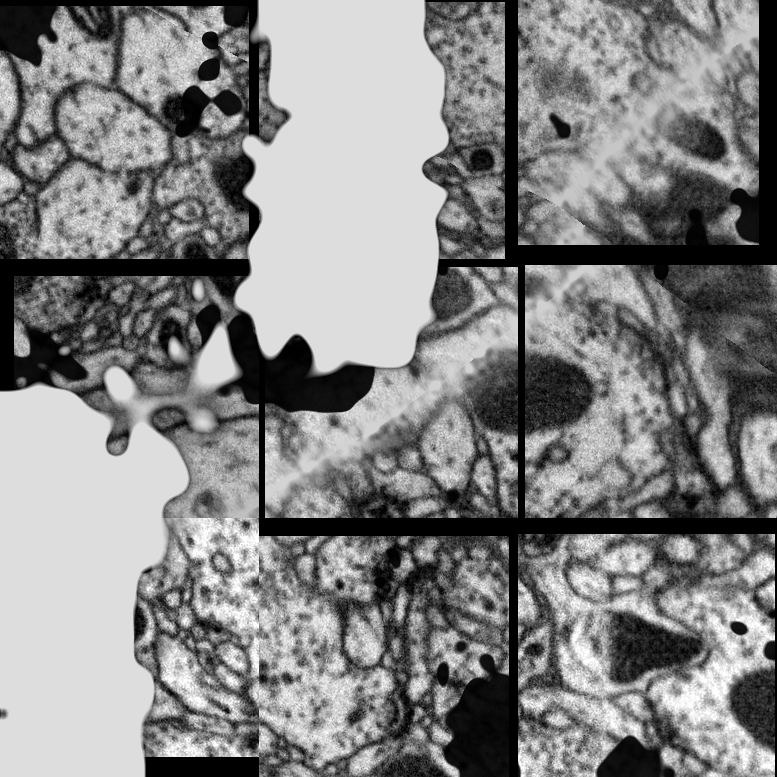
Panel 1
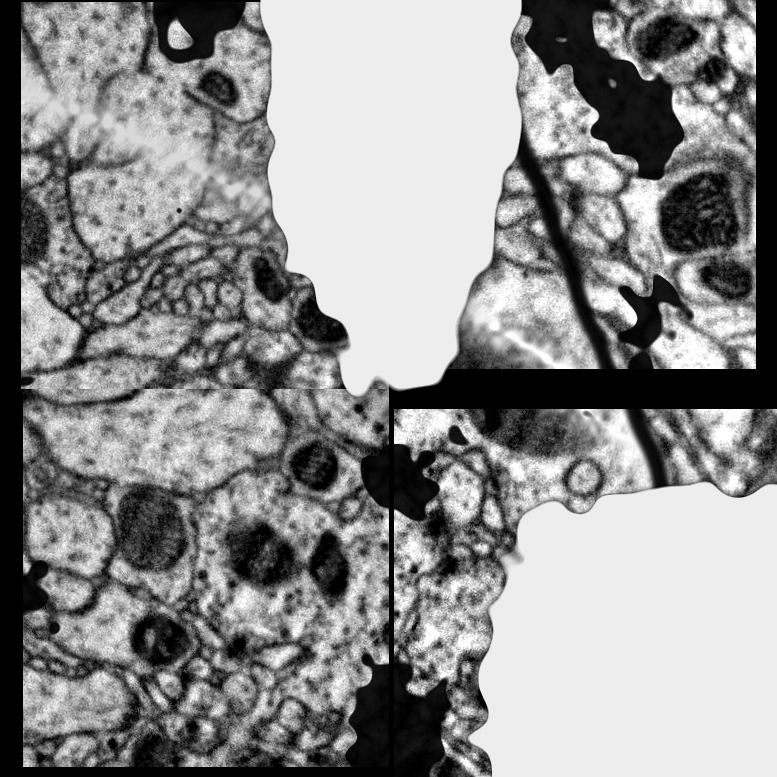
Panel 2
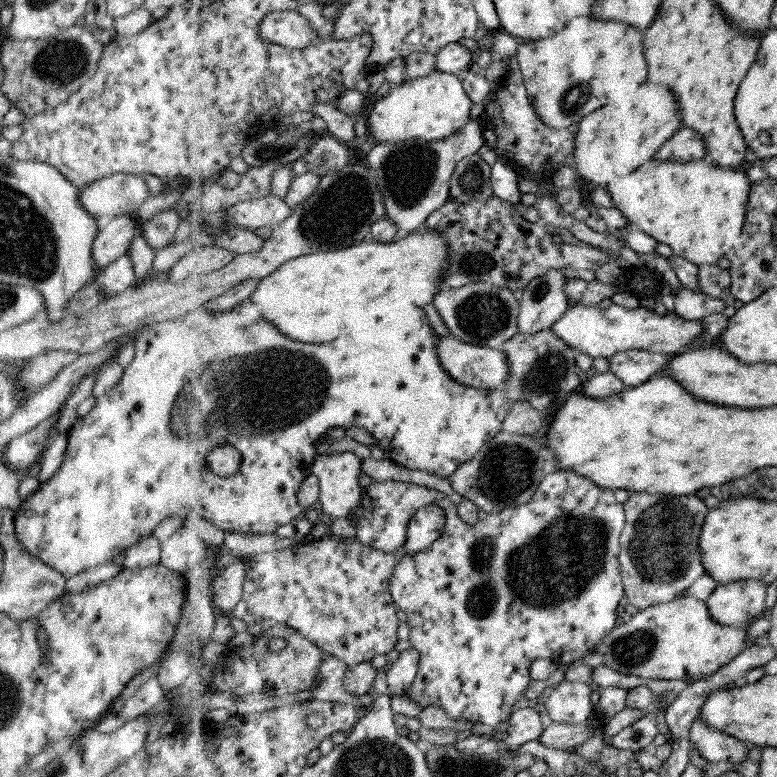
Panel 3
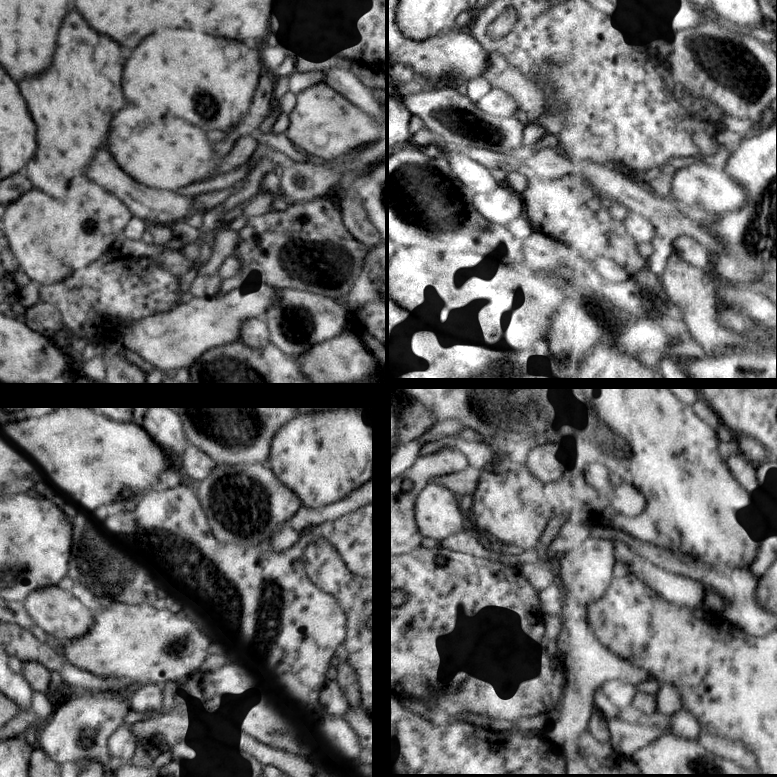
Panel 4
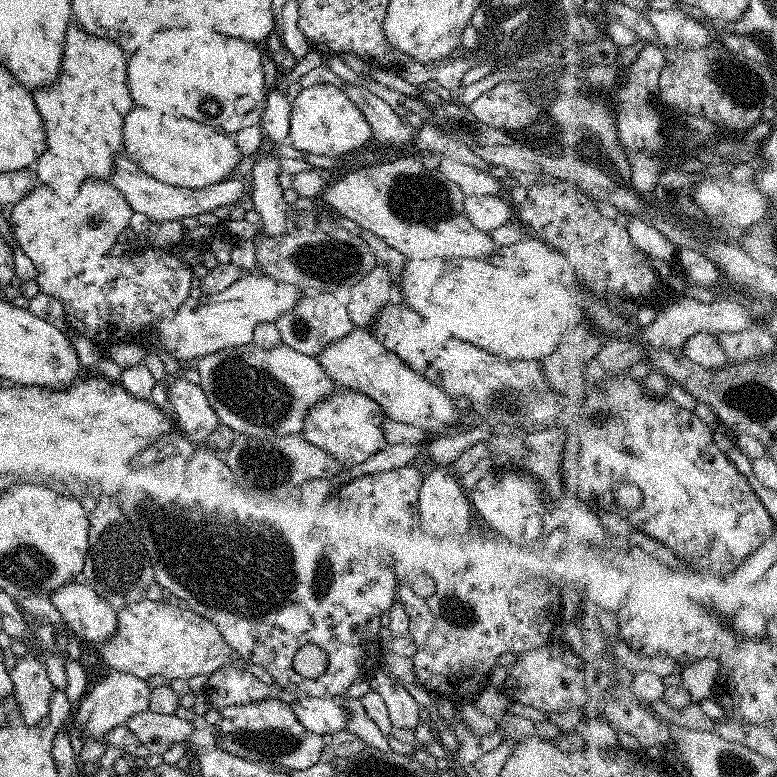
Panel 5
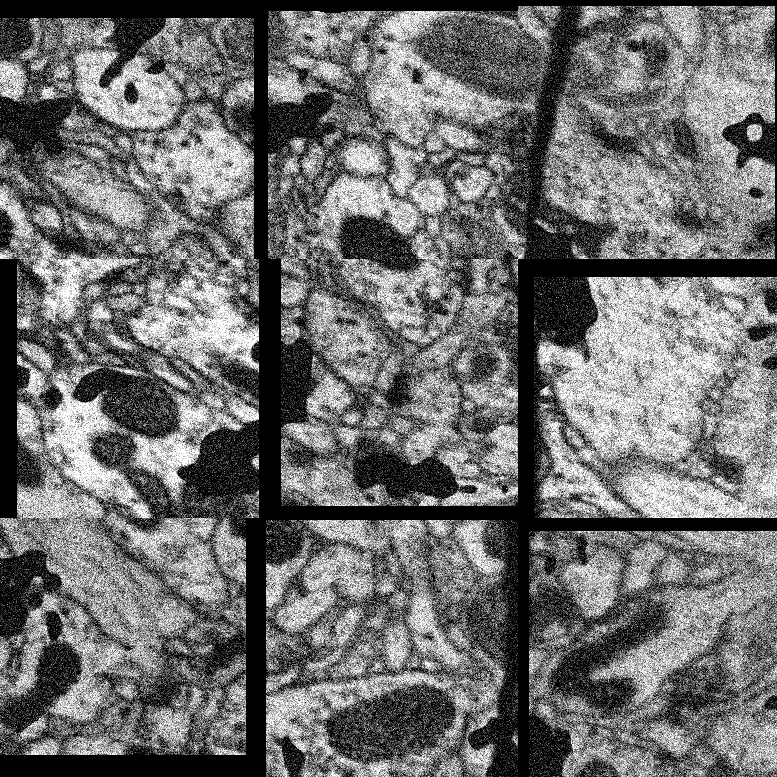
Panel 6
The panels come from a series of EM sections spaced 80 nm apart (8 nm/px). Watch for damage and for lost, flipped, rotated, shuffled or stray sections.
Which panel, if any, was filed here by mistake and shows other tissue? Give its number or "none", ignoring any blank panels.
6

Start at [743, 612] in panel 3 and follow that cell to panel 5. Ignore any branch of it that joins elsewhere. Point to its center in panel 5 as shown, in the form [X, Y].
[84, 613]

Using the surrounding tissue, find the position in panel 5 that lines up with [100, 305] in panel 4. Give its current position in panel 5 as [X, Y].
[106, 296]

